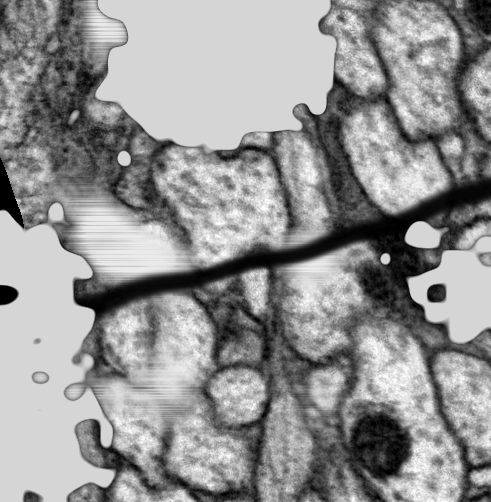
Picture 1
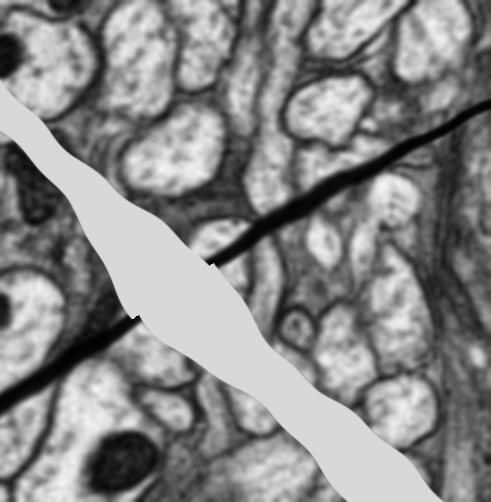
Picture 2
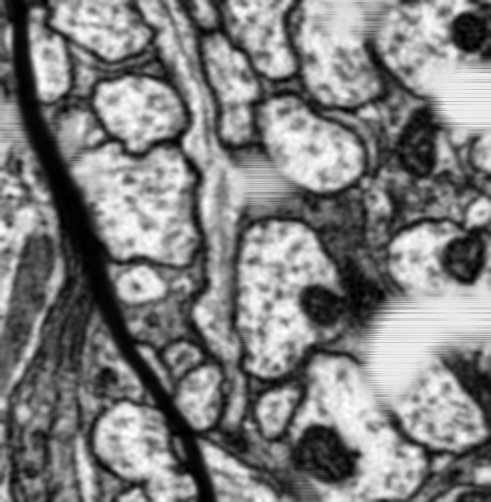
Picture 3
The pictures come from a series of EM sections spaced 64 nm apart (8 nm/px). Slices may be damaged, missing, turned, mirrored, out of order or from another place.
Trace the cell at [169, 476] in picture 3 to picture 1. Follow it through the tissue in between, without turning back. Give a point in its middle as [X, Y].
[135, 424]

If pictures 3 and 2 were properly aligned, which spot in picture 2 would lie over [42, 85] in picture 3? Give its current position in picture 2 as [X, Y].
[420, 59]

